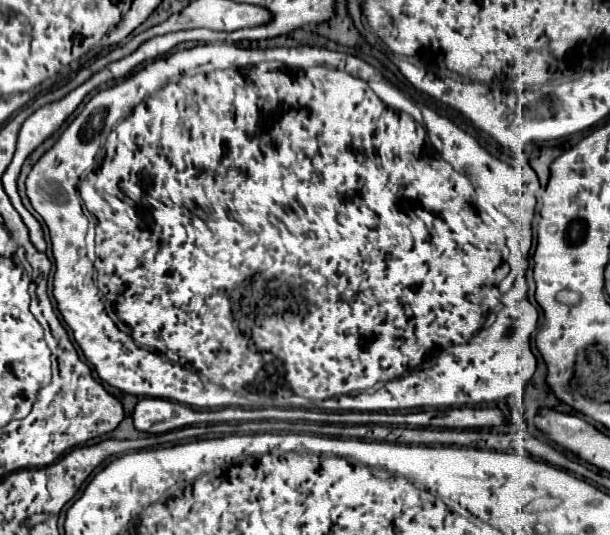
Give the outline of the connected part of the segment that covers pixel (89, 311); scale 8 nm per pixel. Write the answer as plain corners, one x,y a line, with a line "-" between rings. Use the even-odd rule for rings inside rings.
207,43
187,50
177,51
172,55
170,54
166,59
157,59
155,63
147,64
137,75
131,75
131,77
125,79
123,83
117,83
117,85
107,87
107,89
101,89
97,95
93,95
91,101
83,107
83,111
81,111
81,113
71,121
71,125
61,133
59,141
51,147
51,151
47,151
47,153
33,165
33,169
31,169
29,177
27,177
27,183
25,183
25,185
27,185
27,197
29,197
31,205
33,205
33,209
43,217
43,221
45,221
45,225
49,227
49,233
51,233
53,258
55,265
57,265
57,271
55,271
53,277
53,296
57,299
57,309
59,309
59,313
63,315
65,323
71,327
75,341
79,343
79,347
81,347
85,359
95,367
97,375
99,375
105,383
109,383
111,387
117,387
119,391
129,393
129,395
137,395
137,397
163,397
163,399
177,401
177,403
183,403
183,405
189,405
189,407
199,407
199,409
215,409
215,407
301,407
303,409
325,409
325,411
403,411
403,409
421,409
421,407
447,409
447,407
461,407
461,405
477,405
477,403
489,403
489,401
505,399
505,397
509,397
509,395
517,395
517,393
523,389
523,385
531,379
531,375
535,373
535,365
537,365
535,355
531,353
531,333
535,331
535,325
537,325
537,309
531,305
531,301
529,301
529,297
527,297
527,283
525,283
525,279
519,279
519,281
513,285
513,289
511,289
509,293
505,293
503,299
501,299
501,293
499,293
499,289
497,289
497,285
499,285
499,281
497,281
497,269
499,269
503,263
507,263
507,259
509,259
509,249
507,249
507,245
505,245
505,233
503,233
503,229
501,229
487,213
483,213
483,211
477,209
477,205
475,205
475,189
473,189
473,185
469,183
469,179
467,179
465,175
453,171
453,167
437,153
435,147
431,147
431,143
429,143
429,139
427,139
427,133
443,135
443,123
445,123
445,127
453,127
453,131
457,131
457,127
459,126
453,123
448,117
439,115
435,109
429,107
429,115
423,115
425,127
427,127
427,131
425,131
425,127
419,127
419,123
417,123
411,115
399,113
399,111
391,109
391,107
396,106
396,98
401,98
401,89
384,78
384,76
371,65
352,54
311,46
282,47
282,49
265,48
265,51
262,51
264,49
260,50
261,56
258,60
259,63
257,63
256,57
254,62
254,55
252,58
250,49
240,48
234,43
-
107,133
109,133
109,139
105,139
105,143
103,143
103,147
101,147
101,137
107,135
-
91,165
93,165
93,169
91,169
89,175
81,181
79,193
77,193
77,183
79,183
83,171
89,169
-
81,199
83,199
85,207
89,209
89,213
97,217
97,225
95,227
97,254
95,269
99,271
97,285
99,285
99,289
105,293
107,301
111,301
113,313
117,315
117,319
123,321
125,325
129,325
133,339
139,341
139,345
141,345
141,347
147,347
149,351
139,349
139,347
135,345
135,341
131,339
131,335
129,335
129,333
123,333
123,331
111,321
111,317
109,317
109,315
105,313
105,309
103,309
101,299
97,297
99,291
97,291
97,287
95,287
95,283
93,283
93,263
87,259
87,245
85,245
87,217
83,215
-
499,299
501,299
501,303
503,303
503,309
497,313
497,319
495,319
493,325
483,327
487,315
493,311
493,307
499,303
-
157,353
159,353
159,355
165,355
167,359
175,363
169,363
167,359
159,357
-
435,353
439,354
433,359

